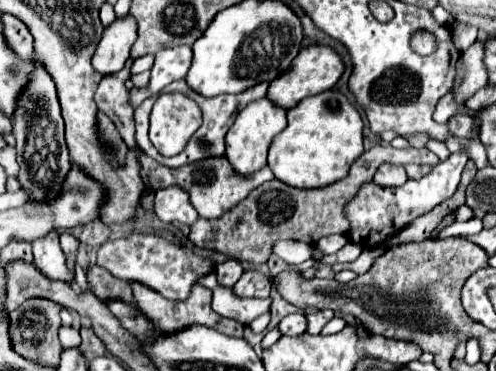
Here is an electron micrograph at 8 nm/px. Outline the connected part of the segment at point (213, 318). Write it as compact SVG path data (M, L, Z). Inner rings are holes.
M133 281L131 283L133 287L133 297L135 297L135 303L141 305L141 309L145 309L145 313L149 313L149 317L153 317L153 321L157 321L157 325L161 325L161 329L165 331L173 331L173 329L183 329L185 325L191 325L191 323L199 323L199 325L205 325L205 327L211 327L215 331L223 331L225 335L231 335L231 337L243 337L243 325L239 321L233 321L233 319L225 319L225 317L219 317L213 309L211 309L211 291L201 287L201 285L193 285L191 287L191 293L185 301L169 301L165 297L161 297L161 293L153 291L151 287L143 285L143 283L137 283Z

